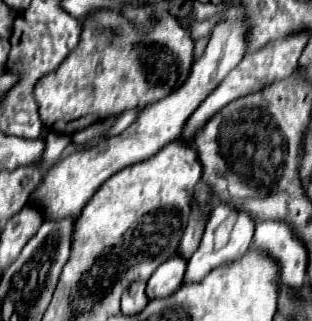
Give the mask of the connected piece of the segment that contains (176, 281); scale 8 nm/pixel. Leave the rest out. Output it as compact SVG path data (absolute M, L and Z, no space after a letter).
M174 255L172 259L164 261L158 267L158 271L148 279L146 295L150 299L162 299L178 291L178 287L182 285L184 269L186 269L186 261L180 255Z

